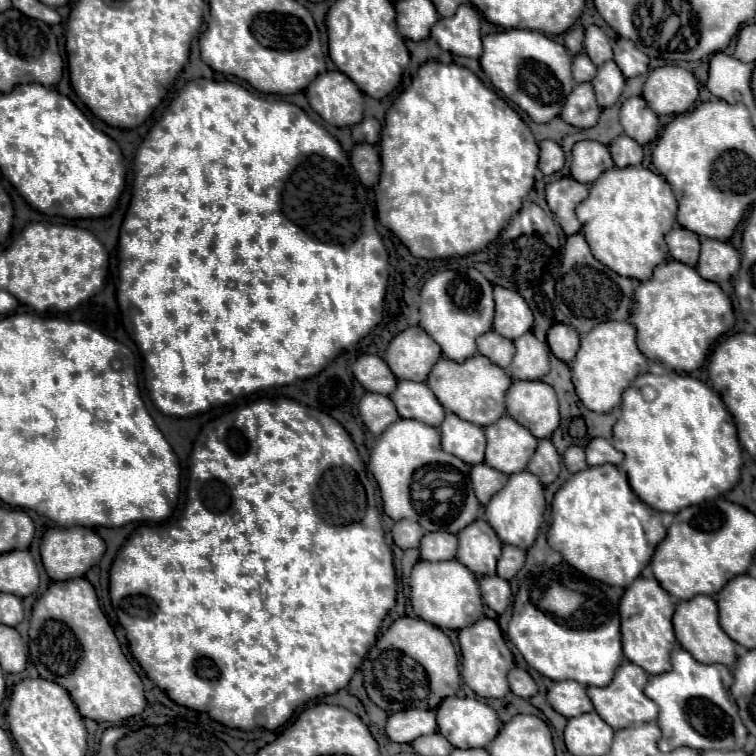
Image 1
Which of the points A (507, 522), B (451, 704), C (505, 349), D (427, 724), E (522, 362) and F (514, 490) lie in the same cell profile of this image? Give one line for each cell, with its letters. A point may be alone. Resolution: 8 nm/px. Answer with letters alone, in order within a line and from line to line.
A F
B
C
D
E

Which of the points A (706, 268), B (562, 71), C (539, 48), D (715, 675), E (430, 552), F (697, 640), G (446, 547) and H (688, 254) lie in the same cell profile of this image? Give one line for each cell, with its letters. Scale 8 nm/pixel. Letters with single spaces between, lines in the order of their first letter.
A
B C
D
E G
F
H

